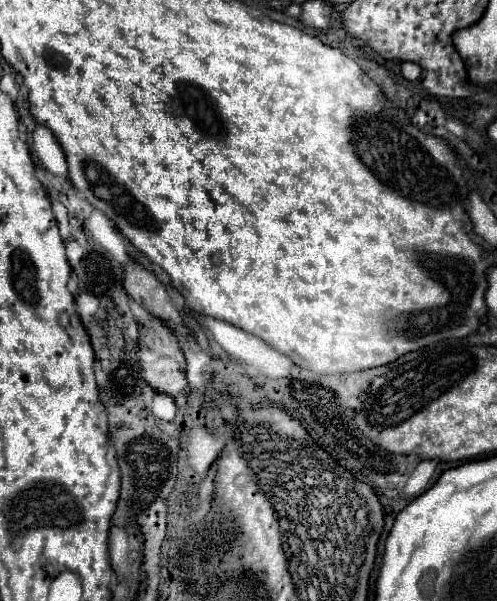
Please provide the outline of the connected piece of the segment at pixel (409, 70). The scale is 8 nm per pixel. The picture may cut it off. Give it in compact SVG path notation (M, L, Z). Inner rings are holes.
M402 62L402 64L400 64L400 70L402 70L402 76L404 76L406 80L410 80L410 82L418 80L418 76L420 76L420 68L418 68L414 62Z

